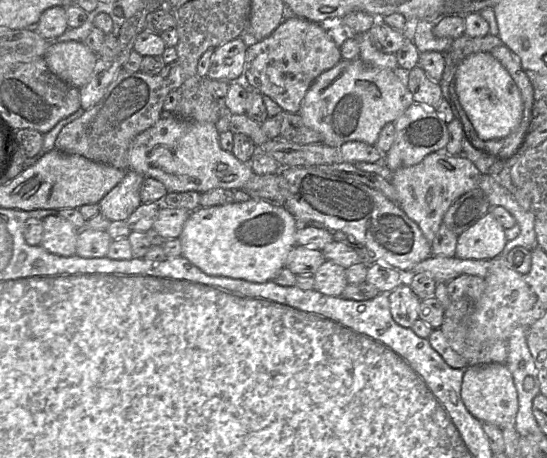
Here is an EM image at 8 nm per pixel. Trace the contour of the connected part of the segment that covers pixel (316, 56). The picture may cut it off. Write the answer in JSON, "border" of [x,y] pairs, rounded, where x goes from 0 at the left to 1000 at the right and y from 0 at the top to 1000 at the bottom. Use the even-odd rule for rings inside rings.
{"border":[[[525,35],[490,81],[452,103],[446,164],[466,199],[494,212],[517,242],[545,247],[574,175],[623,131],[622,105],[585,52]]]}

